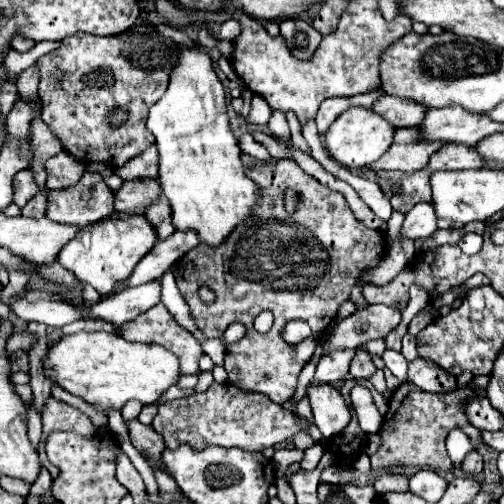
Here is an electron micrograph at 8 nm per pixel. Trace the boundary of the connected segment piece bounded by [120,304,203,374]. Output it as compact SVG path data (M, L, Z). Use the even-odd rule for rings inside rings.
M156 304L134 322L124 324L122 336L130 342L158 344L178 356L180 374L194 374L199 369L203 350L194 336L174 320L164 304Z

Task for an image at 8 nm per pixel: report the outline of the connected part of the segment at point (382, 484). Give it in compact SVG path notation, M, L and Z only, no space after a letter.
M382 472L382 474L376 476L374 487L376 493L380 496L384 496L388 492L406 492L408 490L408 476Z

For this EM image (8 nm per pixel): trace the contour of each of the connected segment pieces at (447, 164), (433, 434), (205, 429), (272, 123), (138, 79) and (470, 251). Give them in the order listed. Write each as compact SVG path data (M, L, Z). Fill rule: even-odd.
M444 144L438 152L432 154L428 160L428 170L460 170L460 168L482 168L482 158L476 154L474 148L458 146L458 144Z
M412 382L400 384L390 394L390 408L378 432L382 438L382 444L378 452L370 456L372 470L392 468L392 466L418 466L418 468L430 468L430 470L442 470L442 472L452 470L454 466L446 452L446 436L454 428L462 430L470 438L474 450L478 450L484 444L480 430L476 430L466 420L464 406L462 406L462 402L470 394L472 394L470 388L458 388L446 394L434 394L434 392L420 390Z
M212 382L210 388L202 394L192 394L188 398L160 404L152 426L164 438L166 448L178 448L182 442L188 442L194 448L218 444L224 448L238 446L248 452L262 452L264 448L276 446L292 438L294 426L296 430L302 430L302 432L306 430L314 440L322 440L322 434L314 422L308 422L302 416L294 420L294 412L284 410L280 404L272 402L268 396L256 394L256 392L244 392L230 382L226 384Z
M272 111L271 118L268 122L269 130L272 134L290 139L290 130L285 115L280 111Z
M142 26L142 28L146 30L122 32L120 36L94 36L84 32L66 36L60 42L60 48L48 52L34 64L40 70L38 90L44 104L42 118L48 124L48 128L54 132L62 148L84 164L110 162L110 168L124 166L130 158L138 156L152 142L152 132L148 132L146 128L148 110L152 104L156 104L162 98L162 94L168 88L168 74L172 74L172 66L178 64L180 46L178 44L174 46L172 38L164 38L162 34L158 34L154 26ZM114 104L126 106L126 110L130 112L126 124L122 124L120 128L112 128L108 124L108 110Z
M466 233L463 236L462 243L460 241L458 245L462 252L468 255L473 255L478 253L482 248L483 237L476 233Z

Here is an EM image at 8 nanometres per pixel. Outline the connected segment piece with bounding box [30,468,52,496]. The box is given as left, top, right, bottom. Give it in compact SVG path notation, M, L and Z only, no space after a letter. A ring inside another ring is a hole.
M42 468L42 470L40 470L40 476L36 478L36 482L34 482L32 488L30 488L30 494L42 496L42 494L50 488L50 484L52 484L52 476L50 476L50 472L48 472L46 468Z

